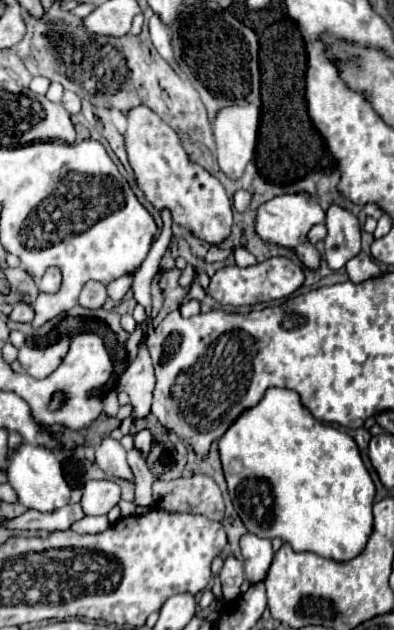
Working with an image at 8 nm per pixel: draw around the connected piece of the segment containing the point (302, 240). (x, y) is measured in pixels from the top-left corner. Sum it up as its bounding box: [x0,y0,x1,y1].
[256,193,326,269]

